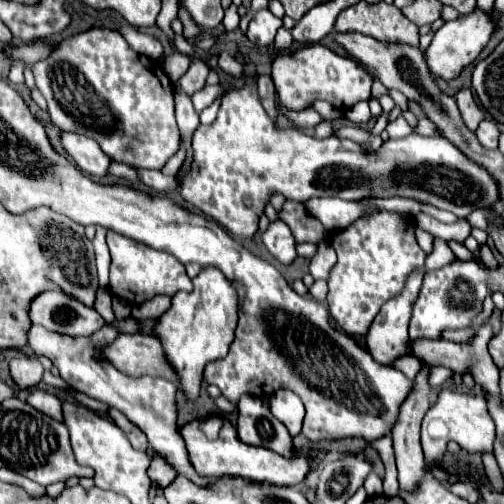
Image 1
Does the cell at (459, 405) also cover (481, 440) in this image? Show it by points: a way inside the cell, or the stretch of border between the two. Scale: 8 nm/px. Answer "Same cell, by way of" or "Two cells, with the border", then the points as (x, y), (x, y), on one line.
Same cell, by way of (465, 424)

